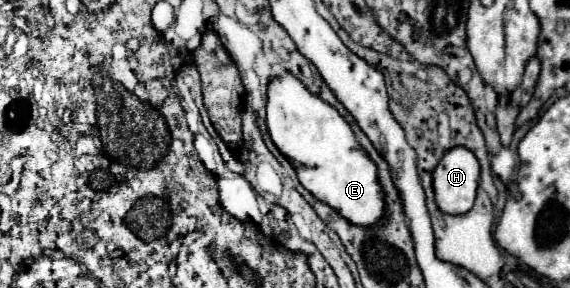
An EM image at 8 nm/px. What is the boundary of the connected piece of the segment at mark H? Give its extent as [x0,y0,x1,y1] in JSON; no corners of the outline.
[433,147,479,215]

